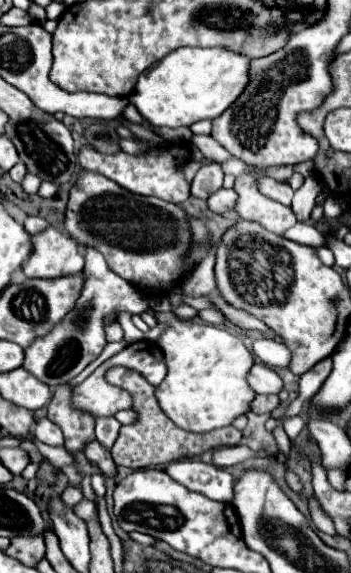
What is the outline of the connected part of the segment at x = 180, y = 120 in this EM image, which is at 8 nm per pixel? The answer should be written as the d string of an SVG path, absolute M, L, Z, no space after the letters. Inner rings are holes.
M178 48L160 62L156 62L148 72L144 72L138 78L138 84L134 88L134 94L128 96L128 100L138 108L138 112L154 126L168 126L168 128L180 128L190 126L204 118L216 118L226 108L232 106L232 102L246 90L246 82L250 82L250 62L246 54L238 54L226 48Z

